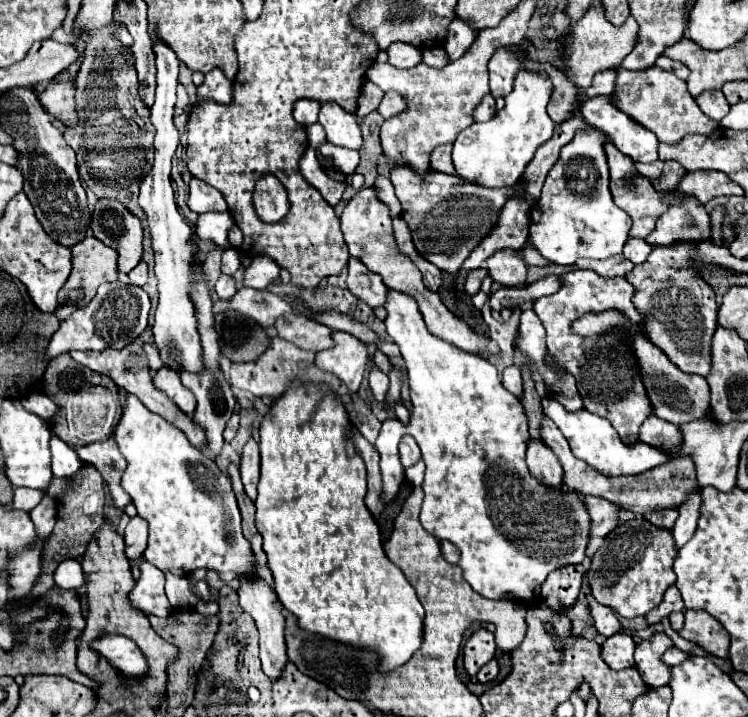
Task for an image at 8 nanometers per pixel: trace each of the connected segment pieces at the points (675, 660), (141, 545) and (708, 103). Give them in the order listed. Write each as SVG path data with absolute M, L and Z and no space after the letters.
M676 646L668 648L668 650L662 654L662 662L668 664L668 666L676 666L676 664L680 664L684 658L688 658L688 654L684 654L682 650L678 650Z
M134 516L124 532L124 544L126 544L126 556L130 560L140 560L146 548L148 540L148 522L140 516Z
M720 90L704 92L696 98L696 102L708 117L718 122L730 111L730 104Z

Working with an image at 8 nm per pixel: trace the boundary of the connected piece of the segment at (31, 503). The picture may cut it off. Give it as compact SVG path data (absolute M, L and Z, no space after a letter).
M19 487L14 490L12 508L16 508L16 510L24 510L24 512L30 512L34 506L40 504L42 498L44 498L44 492L28 490L26 487Z

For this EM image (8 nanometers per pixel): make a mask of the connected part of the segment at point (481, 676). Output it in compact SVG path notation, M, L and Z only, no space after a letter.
M490 660L488 664L484 664L484 666L480 668L480 672L478 672L478 682L482 682L482 684L492 682L492 680L496 678L496 674L498 674L498 662L496 662L496 660Z

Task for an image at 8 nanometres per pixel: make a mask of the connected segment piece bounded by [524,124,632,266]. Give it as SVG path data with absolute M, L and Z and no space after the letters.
M586 124L584 128L580 128L580 132L576 132L576 140L564 146L564 150L560 152L560 160L548 172L540 200L532 208L530 236L524 248L528 246L536 248L546 260L560 266L570 266L578 258L602 260L622 252L624 242L628 240L628 230L632 226L632 220L624 210L620 210L612 202L612 194L608 190L608 162L604 152L606 144L608 144L608 136L604 136L604 132L600 132L598 128L592 128L592 124Z

